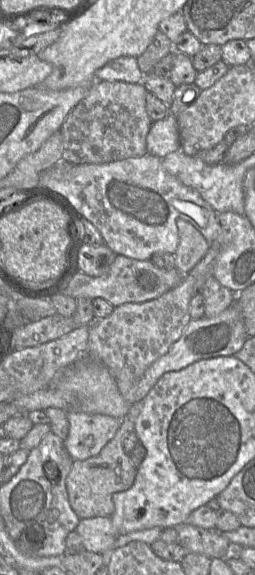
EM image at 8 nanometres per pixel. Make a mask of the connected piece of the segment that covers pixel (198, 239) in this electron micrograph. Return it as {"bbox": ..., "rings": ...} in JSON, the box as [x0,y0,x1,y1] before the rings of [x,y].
{"bbox":[174,219,210,275],"rings":[[[178,219],[179,244],[174,254],[176,269],[186,275],[207,253],[210,244],[191,223]]]}

